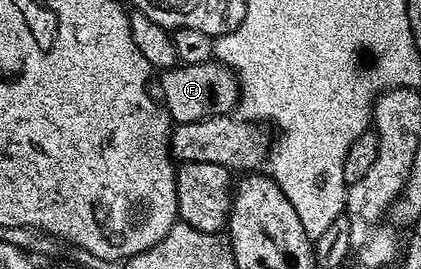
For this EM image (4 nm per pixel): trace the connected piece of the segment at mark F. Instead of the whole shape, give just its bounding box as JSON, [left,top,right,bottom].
[159,59,240,125]

